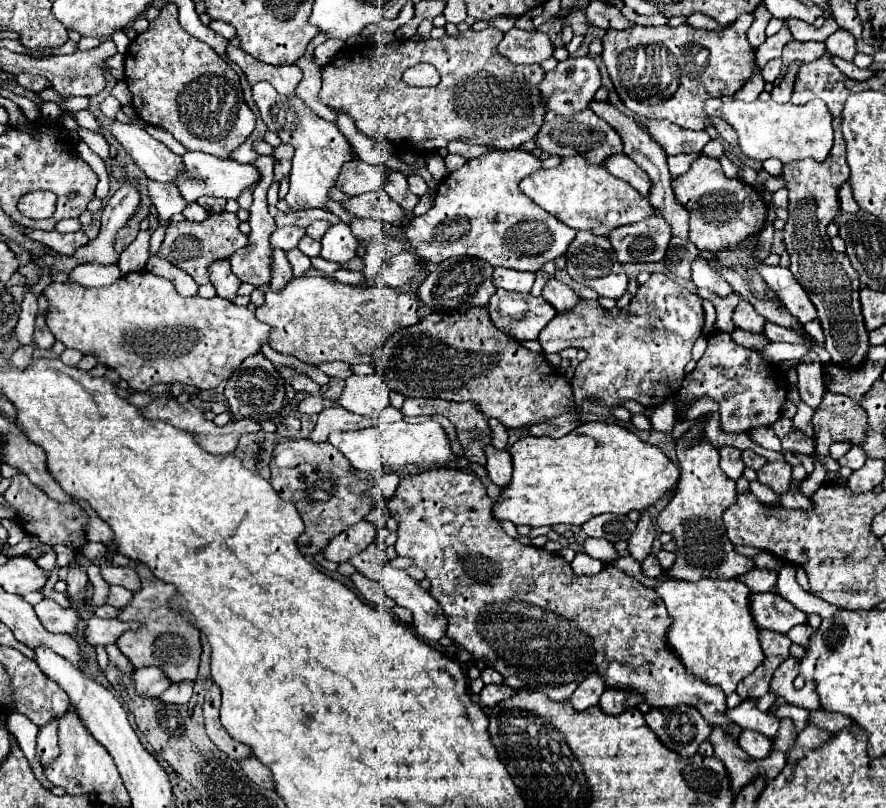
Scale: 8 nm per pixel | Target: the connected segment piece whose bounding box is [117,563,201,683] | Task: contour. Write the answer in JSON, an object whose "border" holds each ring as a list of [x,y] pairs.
{"border":[[[137,565],[135,567],[139,579],[141,579],[141,589],[133,593],[133,601],[123,607],[117,615],[121,621],[139,621],[141,627],[137,631],[125,631],[117,639],[117,647],[129,661],[139,667],[159,667],[171,683],[183,683],[183,681],[195,681],[197,669],[199,669],[199,657],[201,657],[201,643],[199,643],[199,631],[191,627],[189,617],[175,613],[169,609],[169,599],[175,595],[175,587],[169,583],[159,581],[147,565]]]}

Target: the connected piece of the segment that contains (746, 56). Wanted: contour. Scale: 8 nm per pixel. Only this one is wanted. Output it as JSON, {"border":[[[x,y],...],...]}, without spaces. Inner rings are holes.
{"border":[[[747,13],[721,31],[693,29],[685,23],[679,27],[637,25],[631,31],[609,29],[603,37],[601,57],[617,95],[629,111],[667,119],[683,129],[703,131],[711,127],[711,119],[703,109],[705,101],[735,95],[757,73],[755,51],[745,37],[751,23],[753,15]]]}

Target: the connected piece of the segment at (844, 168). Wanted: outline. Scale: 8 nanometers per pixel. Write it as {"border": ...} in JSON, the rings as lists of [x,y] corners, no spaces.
{"border":[[[835,137],[835,145],[819,165],[817,175],[809,175],[807,165],[803,161],[789,163],[783,167],[783,177],[787,179],[789,189],[789,221],[785,225],[785,247],[791,255],[791,273],[807,291],[813,301],[819,321],[825,333],[825,349],[831,353],[831,361],[837,365],[859,365],[869,347],[867,329],[861,317],[859,305],[859,275],[853,271],[851,261],[845,253],[837,253],[831,247],[831,239],[827,237],[827,225],[833,221],[839,211],[837,191],[843,181],[849,179],[849,165],[845,159],[845,141],[843,137]]]}

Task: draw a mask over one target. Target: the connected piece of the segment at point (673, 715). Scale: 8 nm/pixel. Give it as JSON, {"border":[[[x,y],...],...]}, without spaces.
{"border":[[[689,705],[665,709],[653,707],[649,713],[645,713],[645,721],[665,747],[683,757],[695,755],[699,745],[711,733],[709,723],[705,723],[701,713]]]}

